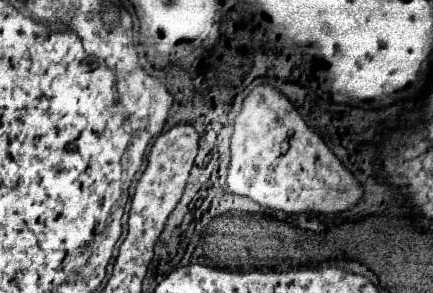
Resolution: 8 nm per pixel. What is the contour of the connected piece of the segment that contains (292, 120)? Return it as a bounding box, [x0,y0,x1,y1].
[226,85,364,215]

